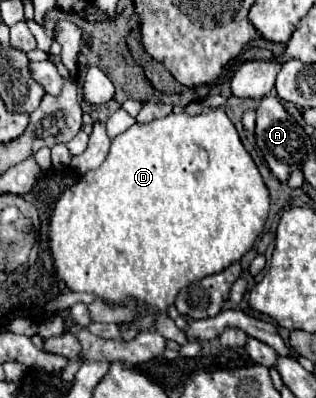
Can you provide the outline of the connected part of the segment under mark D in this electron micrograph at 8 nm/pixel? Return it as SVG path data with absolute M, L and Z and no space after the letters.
M209 109L207 113L201 113L201 115L195 115L195 117L191 117L187 113L179 113L179 115L171 113L167 117L155 119L155 121L145 123L145 125L133 125L125 133L117 135L111 141L111 149L109 149L109 155L107 155L105 163L99 169L87 171L81 177L79 183L69 187L59 197L59 201L57 201L55 209L53 209L53 217L51 217L51 233L49 233L49 237L51 237L51 255L55 259L57 275L65 281L65 285L71 291L95 293L99 299L103 299L107 303L115 303L115 305L127 303L129 295L133 295L133 297L137 297L137 299L141 299L145 303L145 307L139 311L141 321L121 325L123 339L131 341L131 339L135 339L137 333L153 327L153 323L155 323L153 309L167 311L167 307L173 305L173 301L175 301L181 287L187 287L193 281L201 281L203 277L219 273L225 267L229 267L231 263L237 263L255 245L257 237L261 235L263 225L267 221L269 205L271 205L271 199L269 199L269 191L267 191L267 187L263 183L263 177L259 175L257 165L253 163L251 155L243 147L235 125L231 123L231 119L225 115L223 109Z

